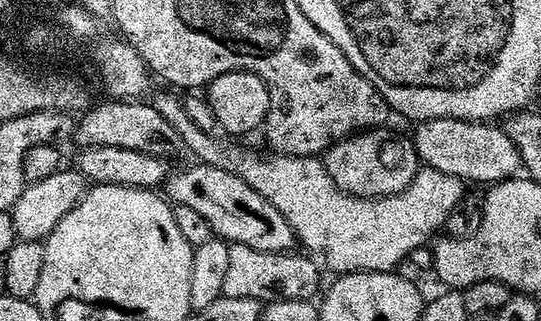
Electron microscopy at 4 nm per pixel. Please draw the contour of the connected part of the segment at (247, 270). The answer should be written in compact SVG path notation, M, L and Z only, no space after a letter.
M230 244L223 294L231 299L255 299L262 303L287 299L313 301L316 293L322 292L320 272L322 273L322 270L312 256L302 255L297 251L260 253L251 247Z

